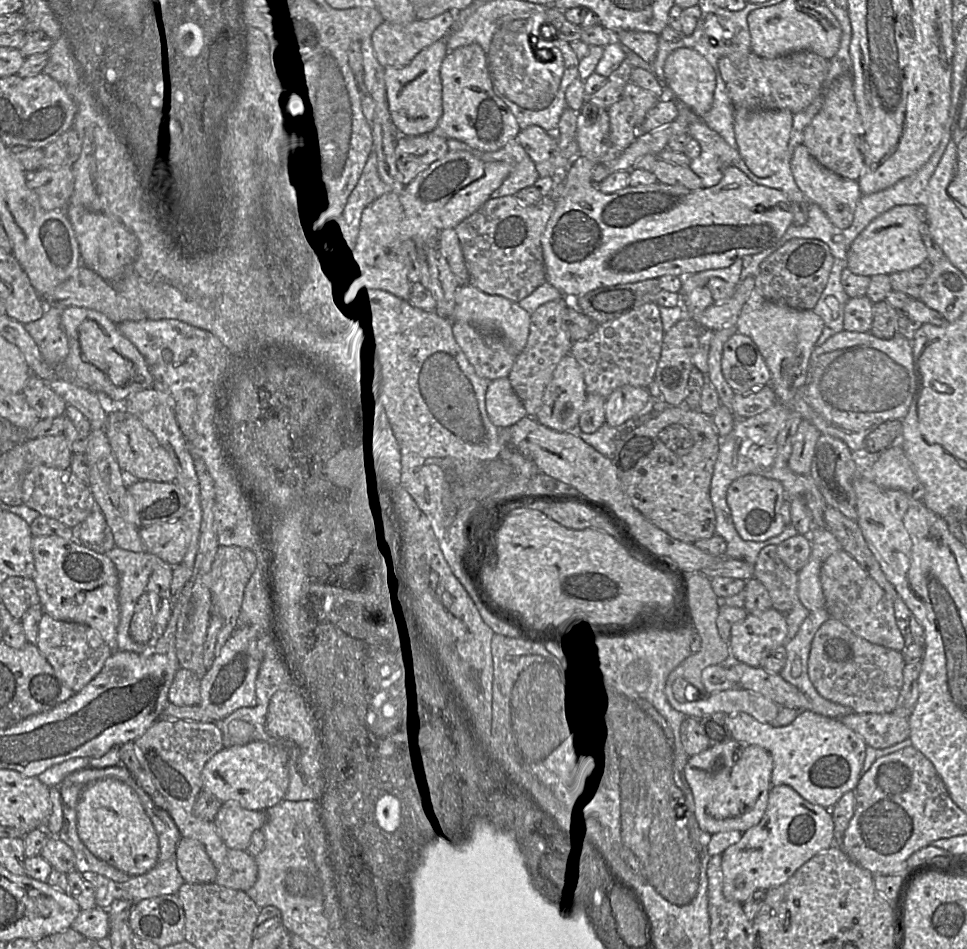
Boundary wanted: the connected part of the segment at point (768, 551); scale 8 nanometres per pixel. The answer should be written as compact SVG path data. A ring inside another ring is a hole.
M777 545L765 546L754 563L753 578L767 589L772 608L787 614L799 602L798 572L787 567L777 553Z

